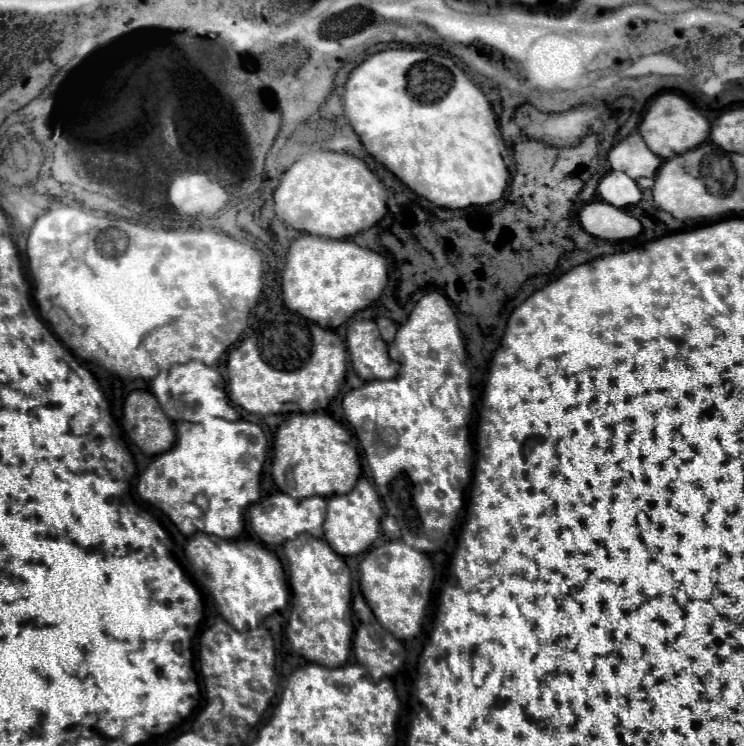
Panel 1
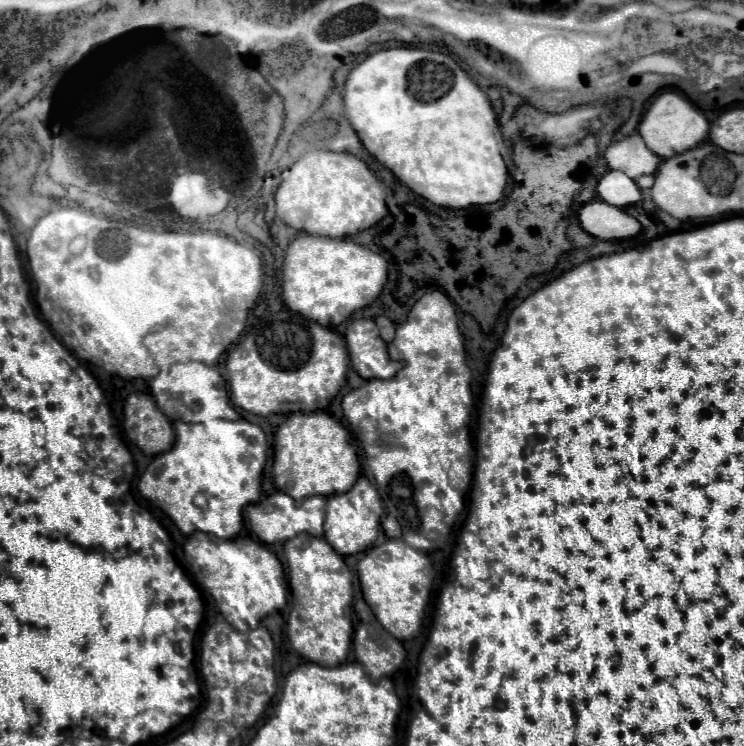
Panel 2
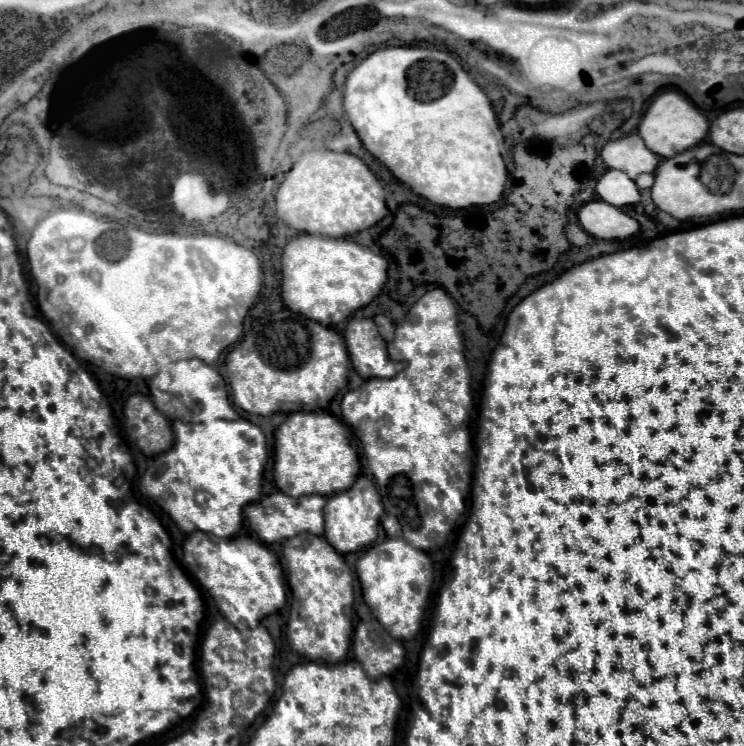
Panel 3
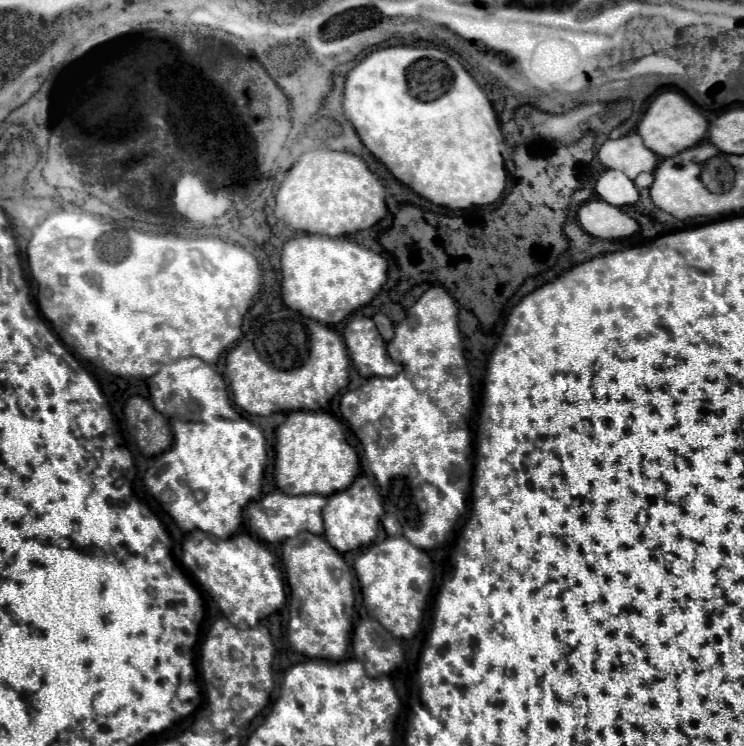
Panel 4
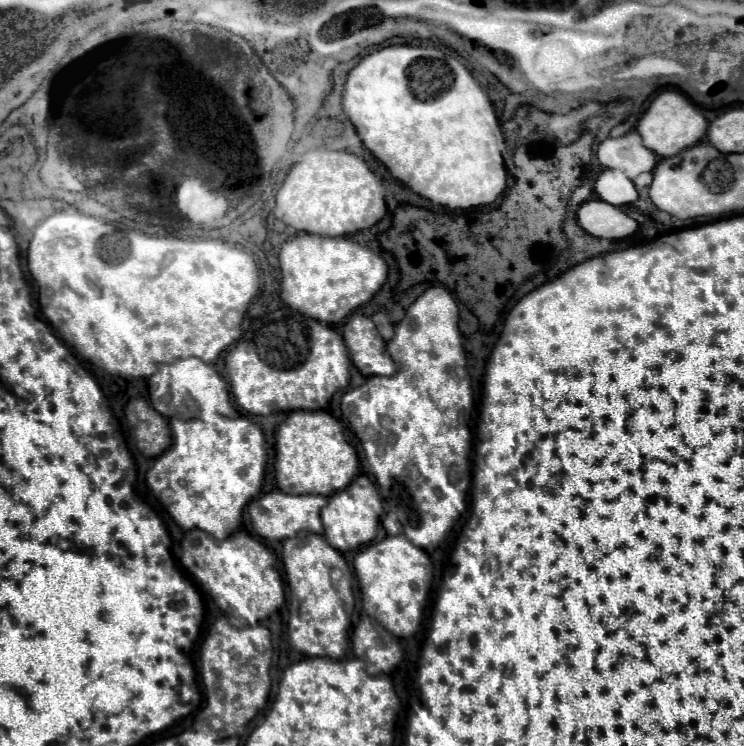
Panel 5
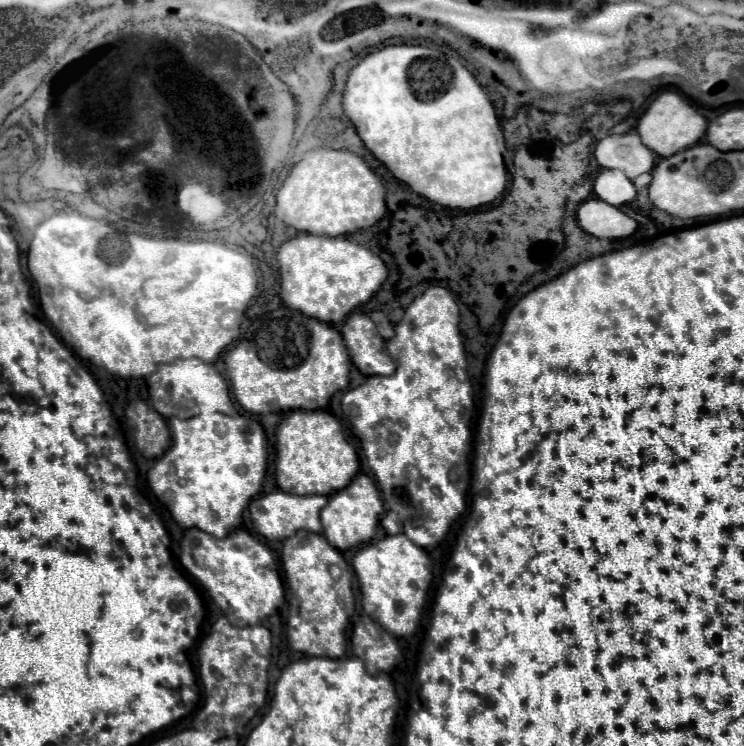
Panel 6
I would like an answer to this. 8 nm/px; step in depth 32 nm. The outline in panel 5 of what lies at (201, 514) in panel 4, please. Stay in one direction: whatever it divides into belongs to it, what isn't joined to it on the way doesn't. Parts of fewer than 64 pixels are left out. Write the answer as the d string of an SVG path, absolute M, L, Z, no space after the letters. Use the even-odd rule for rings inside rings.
M244 416L186 422L174 418L170 428L174 444L146 472L146 486L182 530L200 528L216 538L228 538L241 527L244 506L262 488L267 459L262 428Z

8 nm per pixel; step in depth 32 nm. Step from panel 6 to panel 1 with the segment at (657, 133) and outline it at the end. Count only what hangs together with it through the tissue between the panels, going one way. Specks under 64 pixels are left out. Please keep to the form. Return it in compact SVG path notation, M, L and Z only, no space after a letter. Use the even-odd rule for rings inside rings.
M664 92L654 98L654 102L650 104L638 130L644 138L644 142L648 144L648 148L666 160L680 152L700 146L710 134L710 124L698 110L692 108L692 104L684 96L674 94L674 92Z

